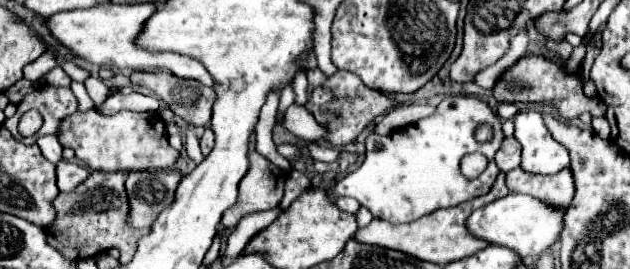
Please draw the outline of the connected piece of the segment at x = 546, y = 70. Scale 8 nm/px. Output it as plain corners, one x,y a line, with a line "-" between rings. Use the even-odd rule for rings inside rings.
527,54
517,64
507,68
501,74
501,78
495,82
495,88
491,92
497,102
541,102
543,98
543,102
557,106
565,120
573,120
584,112
590,112
593,117
603,117
607,111
607,105
599,97
585,96
583,80
579,78
579,74
569,74
563,70
561,64
539,54
-
543,94
549,94
549,96
543,96

